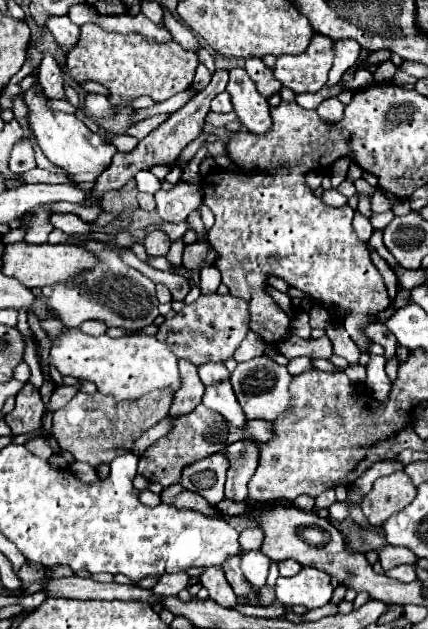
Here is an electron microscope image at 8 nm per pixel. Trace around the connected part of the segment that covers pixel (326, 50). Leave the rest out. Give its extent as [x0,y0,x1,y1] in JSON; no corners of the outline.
[273,33,333,93]

